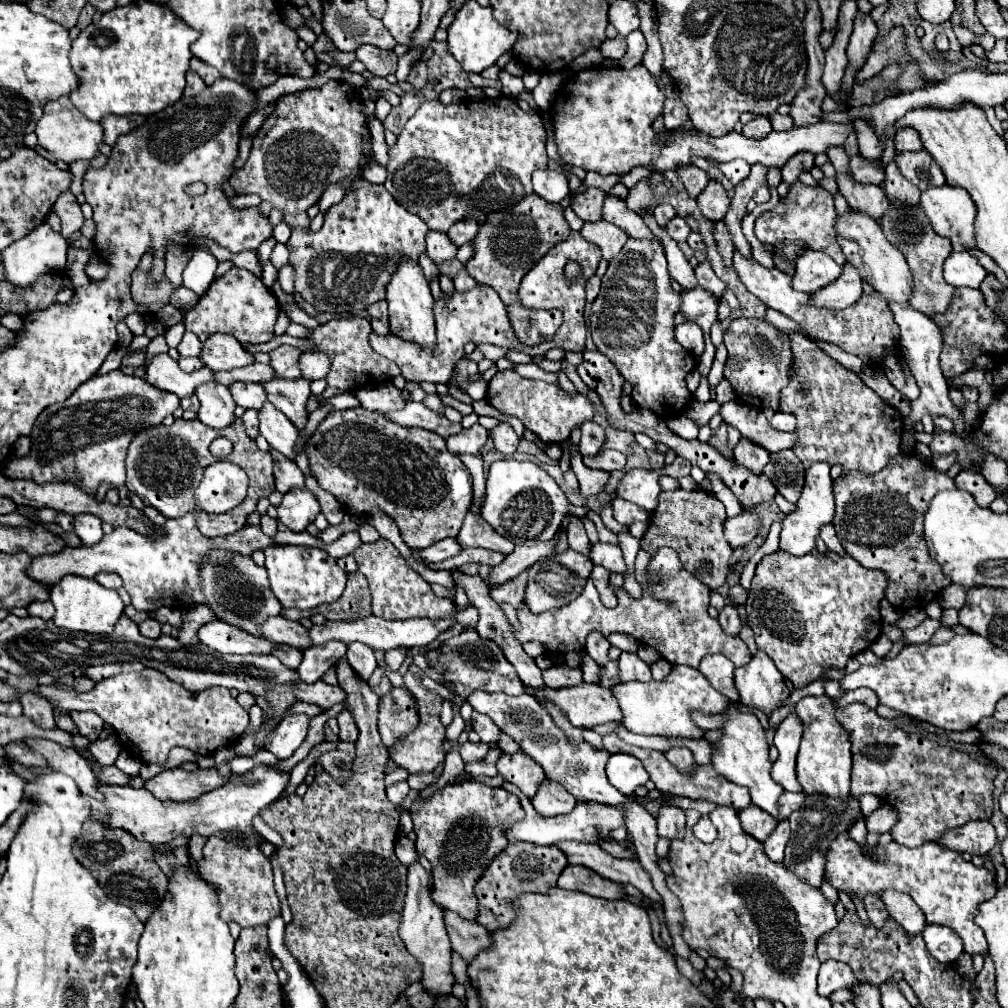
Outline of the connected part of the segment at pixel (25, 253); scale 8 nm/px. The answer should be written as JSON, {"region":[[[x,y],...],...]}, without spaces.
{"region":[[[40,224],[28,236],[22,240],[12,242],[8,248],[2,250],[2,264],[6,272],[6,280],[10,280],[16,286],[28,286],[32,284],[38,276],[48,274],[48,272],[62,272],[66,266],[66,252],[70,248],[70,242],[56,230],[50,228],[50,224]]]}

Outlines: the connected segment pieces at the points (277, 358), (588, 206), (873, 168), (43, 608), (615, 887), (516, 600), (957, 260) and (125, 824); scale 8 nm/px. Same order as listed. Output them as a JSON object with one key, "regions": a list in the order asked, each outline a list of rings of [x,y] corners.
{"regions":[[[[280,346],[270,352],[270,364],[276,368],[276,376],[281,379],[299,379],[302,377],[301,371],[298,371],[298,357],[301,351],[292,346]]],[[[588,188],[582,194],[572,196],[570,208],[584,220],[584,222],[596,222],[602,220],[602,204],[604,204],[606,192],[598,188]]],[[[854,156],[850,160],[850,170],[852,170],[852,176],[854,180],[860,180],[864,184],[876,184],[876,186],[882,186],[884,180],[886,180],[886,172],[884,172],[884,166],[880,162],[870,162],[862,156]]],[[[50,600],[32,602],[30,606],[26,606],[26,610],[28,610],[30,616],[38,616],[42,620],[52,620],[52,616],[54,616],[54,608],[52,608],[52,602]]],[[[568,864],[564,872],[560,874],[558,888],[578,890],[578,892],[606,898],[606,900],[624,900],[628,896],[624,886],[602,878],[600,874],[596,874],[594,870],[586,866],[572,866],[572,864]]],[[[524,570],[518,578],[502,584],[502,586],[496,586],[490,590],[490,596],[492,600],[496,600],[498,604],[512,604],[516,610],[522,608],[522,596],[524,596],[524,584],[526,584],[526,578],[528,578],[528,570]]],[[[952,252],[944,262],[944,278],[948,284],[956,288],[960,286],[978,288],[984,276],[986,276],[986,270],[968,252]]],[[[260,764],[254,770],[246,772],[244,778],[248,782],[256,784],[238,784],[238,782],[228,782],[224,788],[206,792],[198,796],[196,800],[188,802],[170,802],[170,800],[158,800],[152,796],[146,788],[136,790],[132,786],[108,786],[108,784],[98,784],[98,792],[104,796],[104,800],[94,800],[86,798],[90,802],[90,818],[108,826],[108,828],[124,828],[136,840],[150,842],[150,844],[164,844],[170,842],[176,836],[192,836],[200,832],[202,836],[212,836],[212,834],[228,834],[234,828],[240,828],[240,832],[246,836],[242,840],[244,846],[258,846],[260,838],[254,836],[252,832],[252,818],[260,814],[260,810],[272,802],[276,802],[282,794],[282,790],[288,786],[288,772],[274,770],[274,766]]]]}

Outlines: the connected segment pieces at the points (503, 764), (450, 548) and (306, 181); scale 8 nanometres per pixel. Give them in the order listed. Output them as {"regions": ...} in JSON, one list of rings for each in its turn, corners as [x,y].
{"regions":[[[[504,752],[496,762],[496,768],[498,768],[498,774],[502,774],[508,782],[516,784],[522,790],[522,794],[526,794],[528,798],[536,794],[538,784],[546,778],[540,764],[536,764],[524,752],[516,752],[516,754]]],[[[444,538],[428,548],[422,548],[420,550],[420,558],[424,560],[424,564],[430,564],[430,562],[442,562],[450,556],[456,556],[460,552],[460,544],[456,542],[456,538]]],[[[330,80],[322,88],[286,94],[280,98],[272,116],[262,124],[250,158],[242,168],[234,170],[230,184],[238,190],[238,194],[258,194],[262,200],[272,202],[274,208],[284,212],[284,222],[288,226],[308,228],[310,218],[306,210],[320,200],[324,186],[342,182],[350,188],[350,182],[360,174],[360,166],[364,162],[370,162],[370,130],[366,126],[366,118],[360,114],[360,98],[348,92],[344,82]]]]}

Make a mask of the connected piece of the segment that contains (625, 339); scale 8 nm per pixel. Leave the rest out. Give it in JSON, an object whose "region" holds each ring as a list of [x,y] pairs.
{"region":[[[628,240],[620,254],[610,260],[610,266],[602,278],[602,290],[590,312],[590,332],[598,352],[602,352],[618,368],[624,380],[632,384],[632,400],[636,406],[652,410],[662,420],[678,416],[692,400],[692,392],[686,388],[686,374],[696,368],[696,360],[674,338],[674,314],[678,312],[680,294],[670,286],[662,246],[654,240]]]}

